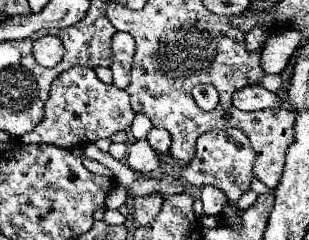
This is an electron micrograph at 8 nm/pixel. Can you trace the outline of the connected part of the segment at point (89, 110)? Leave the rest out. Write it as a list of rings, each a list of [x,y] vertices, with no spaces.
[[[72,67],[52,83],[50,97],[44,105],[44,119],[38,123],[38,129],[24,133],[20,141],[48,143],[64,149],[84,147],[118,131],[126,131],[132,125],[132,119],[134,111],[130,107],[130,95],[124,89],[102,83],[90,67]]]

